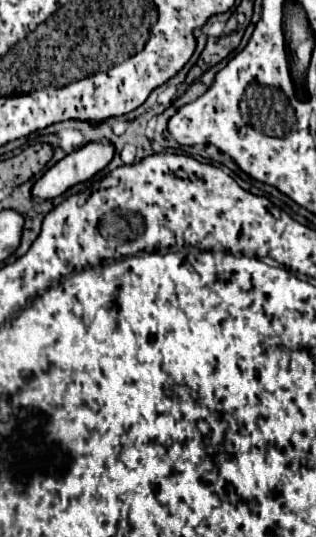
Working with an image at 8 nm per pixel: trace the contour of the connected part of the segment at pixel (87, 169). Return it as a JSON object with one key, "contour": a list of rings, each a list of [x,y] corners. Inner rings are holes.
{"contour":[[[87,143],[85,147],[65,155],[49,171],[45,171],[33,185],[31,195],[37,199],[53,199],[63,195],[69,187],[91,179],[113,159],[113,145]]]}

